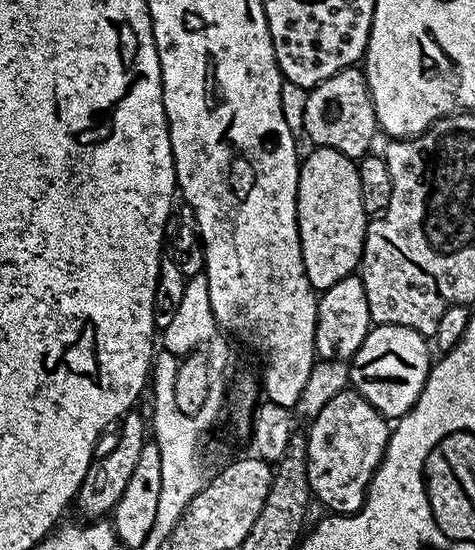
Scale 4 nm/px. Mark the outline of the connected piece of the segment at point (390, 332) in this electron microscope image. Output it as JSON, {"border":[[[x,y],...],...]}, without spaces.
{"border":[[[373,325],[362,347],[350,359],[348,380],[378,412],[389,419],[399,419],[416,405],[428,378],[434,357],[428,354],[429,342],[418,331],[401,325]]]}

